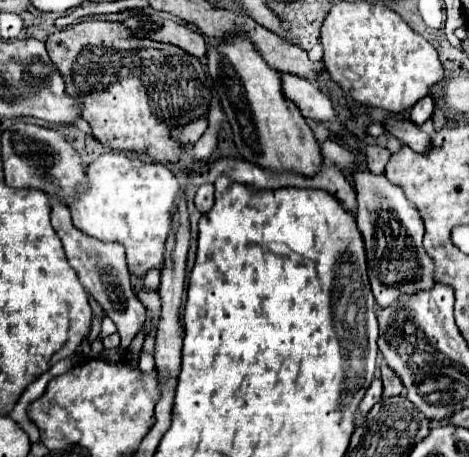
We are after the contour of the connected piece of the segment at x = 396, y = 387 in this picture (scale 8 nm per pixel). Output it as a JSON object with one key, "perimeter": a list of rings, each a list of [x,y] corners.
{"perimeter":[[[386,363],[380,365],[380,379],[382,379],[382,385],[384,385],[384,391],[382,391],[382,397],[384,397],[384,399],[402,393],[404,385],[402,385],[400,377],[398,377]]]}

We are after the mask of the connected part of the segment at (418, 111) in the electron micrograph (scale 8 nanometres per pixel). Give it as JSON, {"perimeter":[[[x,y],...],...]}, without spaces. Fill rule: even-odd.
{"perimeter":[[[424,97],[422,101],[418,101],[418,103],[410,109],[410,121],[420,127],[424,121],[428,121],[428,119],[432,117],[432,111],[434,111],[434,101],[432,101],[432,97]]]}

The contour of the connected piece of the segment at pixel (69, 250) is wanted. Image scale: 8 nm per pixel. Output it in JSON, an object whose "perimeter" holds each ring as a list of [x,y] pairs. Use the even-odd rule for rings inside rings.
{"perimeter":[[[50,197],[50,205],[52,205],[52,227],[58,233],[58,237],[62,239],[68,263],[74,267],[74,271],[80,277],[80,283],[86,287],[88,293],[94,295],[94,299],[100,303],[102,309],[108,311],[108,317],[116,323],[118,333],[122,337],[122,349],[130,347],[130,341],[136,337],[136,333],[140,331],[144,319],[146,319],[146,309],[140,303],[140,299],[134,295],[132,287],[130,287],[130,271],[128,271],[128,263],[126,263],[126,251],[122,245],[118,243],[104,243],[98,241],[94,237],[88,237],[84,233],[80,233],[70,217],[70,209],[64,207],[58,199]]]}

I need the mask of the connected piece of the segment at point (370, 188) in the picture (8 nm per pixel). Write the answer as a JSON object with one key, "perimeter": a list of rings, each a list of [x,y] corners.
{"perimeter":[[[364,163],[356,165],[350,173],[354,177],[354,189],[358,197],[356,223],[364,239],[368,279],[376,303],[380,307],[386,307],[394,301],[394,297],[400,297],[402,293],[432,289],[434,263],[422,247],[424,223],[418,209],[410,205],[410,201],[398,185],[388,181],[386,175],[374,175]]]}

